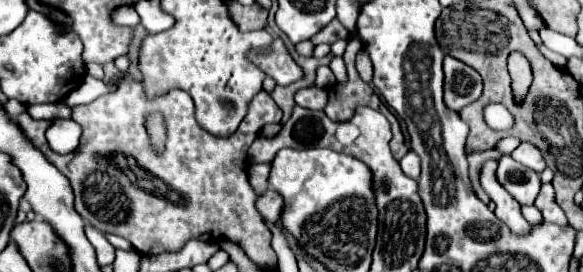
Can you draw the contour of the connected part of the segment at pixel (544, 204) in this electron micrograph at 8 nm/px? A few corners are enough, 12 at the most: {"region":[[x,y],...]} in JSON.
{"region":[[551,183],[541,185],[533,205],[545,221],[567,225]]}

